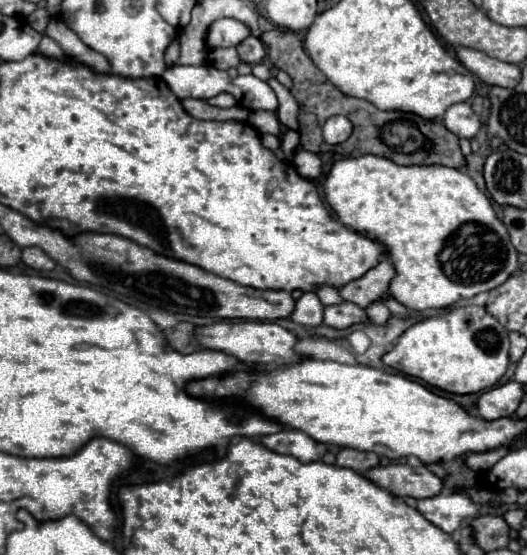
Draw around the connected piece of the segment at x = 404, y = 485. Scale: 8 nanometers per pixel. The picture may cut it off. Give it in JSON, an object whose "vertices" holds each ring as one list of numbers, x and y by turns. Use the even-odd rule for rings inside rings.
{"vertices":[[398,463,388,467,374,467,366,473,366,477,398,497,436,497,438,493,442,493,444,487,444,481,432,471,428,471,426,465,410,467,406,463]]}

